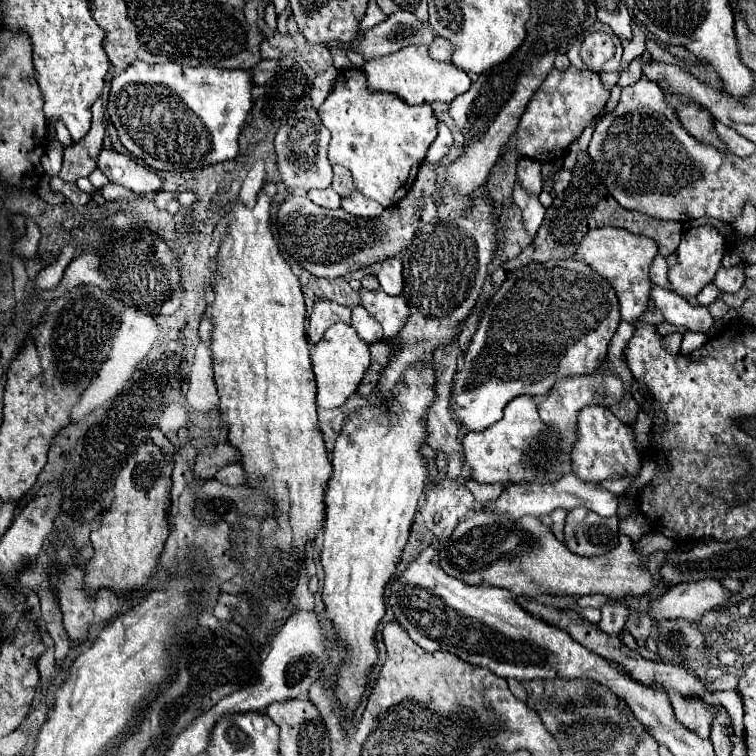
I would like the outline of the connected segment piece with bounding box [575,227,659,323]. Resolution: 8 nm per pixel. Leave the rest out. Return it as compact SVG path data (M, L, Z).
M601 227L601 229L591 229L585 235L575 257L579 261L585 261L593 271L597 271L613 285L621 303L621 319L627 323L635 323L649 309L649 291L651 291L649 267L657 253L659 253L659 245L651 237L633 235L627 229Z

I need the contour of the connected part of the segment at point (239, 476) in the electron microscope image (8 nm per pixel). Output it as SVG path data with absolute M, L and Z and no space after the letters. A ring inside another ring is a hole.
M229 463L229 465L221 467L221 469L215 473L215 479L217 479L219 483L225 483L225 485L247 485L245 471L239 467L239 463Z

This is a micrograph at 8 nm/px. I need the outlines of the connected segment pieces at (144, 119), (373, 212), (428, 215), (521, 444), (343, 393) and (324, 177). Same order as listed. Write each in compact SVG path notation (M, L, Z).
M131 63L111 79L107 113L125 149L157 171L191 171L235 159L239 131L251 113L251 73L241 69Z
M357 189L351 191L349 197L341 199L341 209L349 211L351 215L357 215L357 217L379 217L383 213L383 207L379 203L361 195L361 191L357 191Z
M423 197L421 201L423 203L423 209L421 211L422 221L424 223L438 222L436 206L433 200L429 197Z
M523 395L507 403L503 419L493 423L487 431L481 431L479 435L465 435L463 449L465 461L473 471L473 479L479 483L535 481L561 455L559 437L541 421L537 413L537 401L531 395Z
M335 323L319 343L315 343L313 353L311 353L311 363L313 363L313 373L317 379L317 407L323 409L333 409L341 407L345 399L355 393L357 385L361 383L367 367L369 367L369 343L365 343L357 331L351 325L345 323Z
M305 107L303 111L305 113L301 119L297 115L297 121L291 125L289 123L283 125L275 137L281 179L291 191L299 191L299 193L305 193L309 189L327 189L331 185L331 177L333 177L333 169L327 159L329 131L321 123L321 119L313 107Z

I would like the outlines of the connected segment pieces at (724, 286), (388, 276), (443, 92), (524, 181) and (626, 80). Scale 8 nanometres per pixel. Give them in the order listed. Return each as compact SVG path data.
M735 265L735 267L721 267L717 271L717 277L715 277L715 285L719 287L719 291L727 291L727 293L735 293L739 291L739 287L743 285L745 281L745 267L743 265Z
M399 258L383 261L377 270L380 287L391 296L401 294L404 287L403 264Z
M407 45L387 57L369 59L363 63L361 71L367 75L367 87L371 91L395 93L409 105L421 105L433 101L451 103L457 95L465 93L471 87L471 79L465 71L457 71L457 67L451 67L451 63L429 59L427 47L423 45Z
M521 157L517 163L517 183L531 195L541 193L541 163Z
M642 58L634 59L628 68L622 72L617 84L623 88L636 83L642 77L642 63Z

